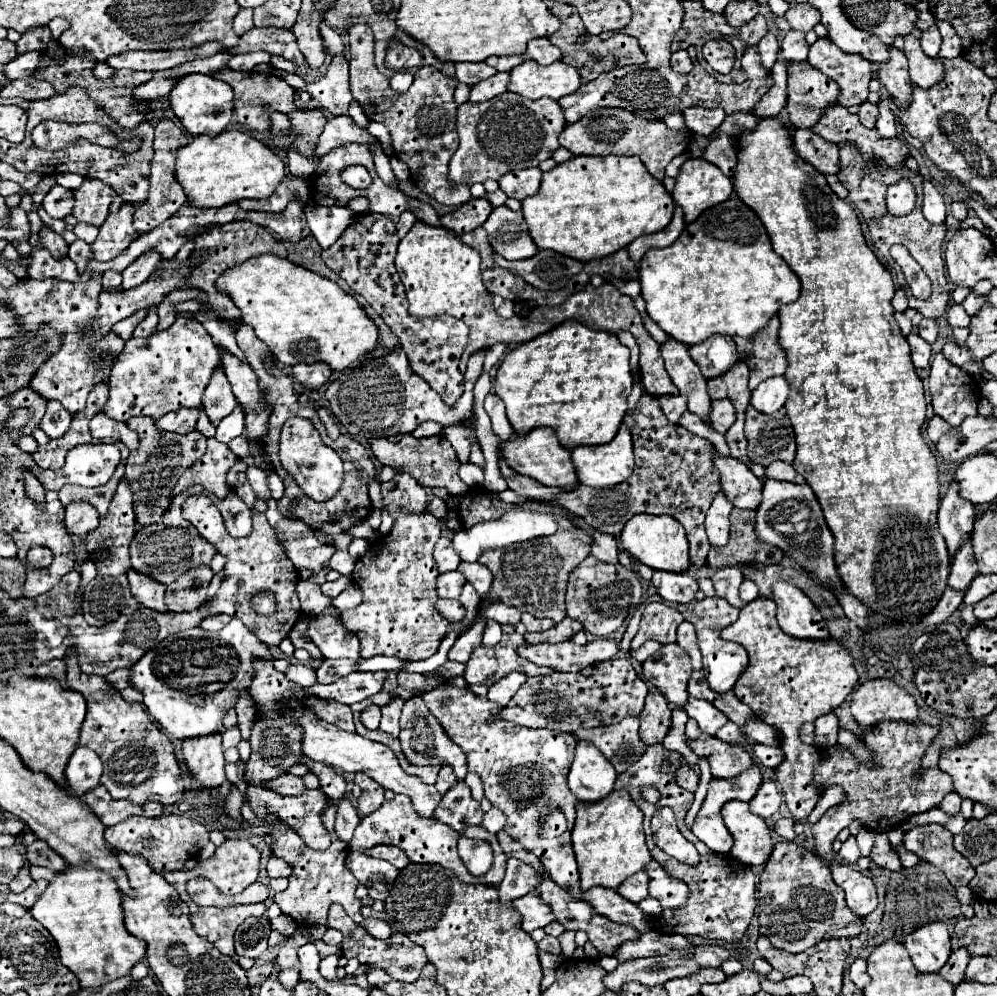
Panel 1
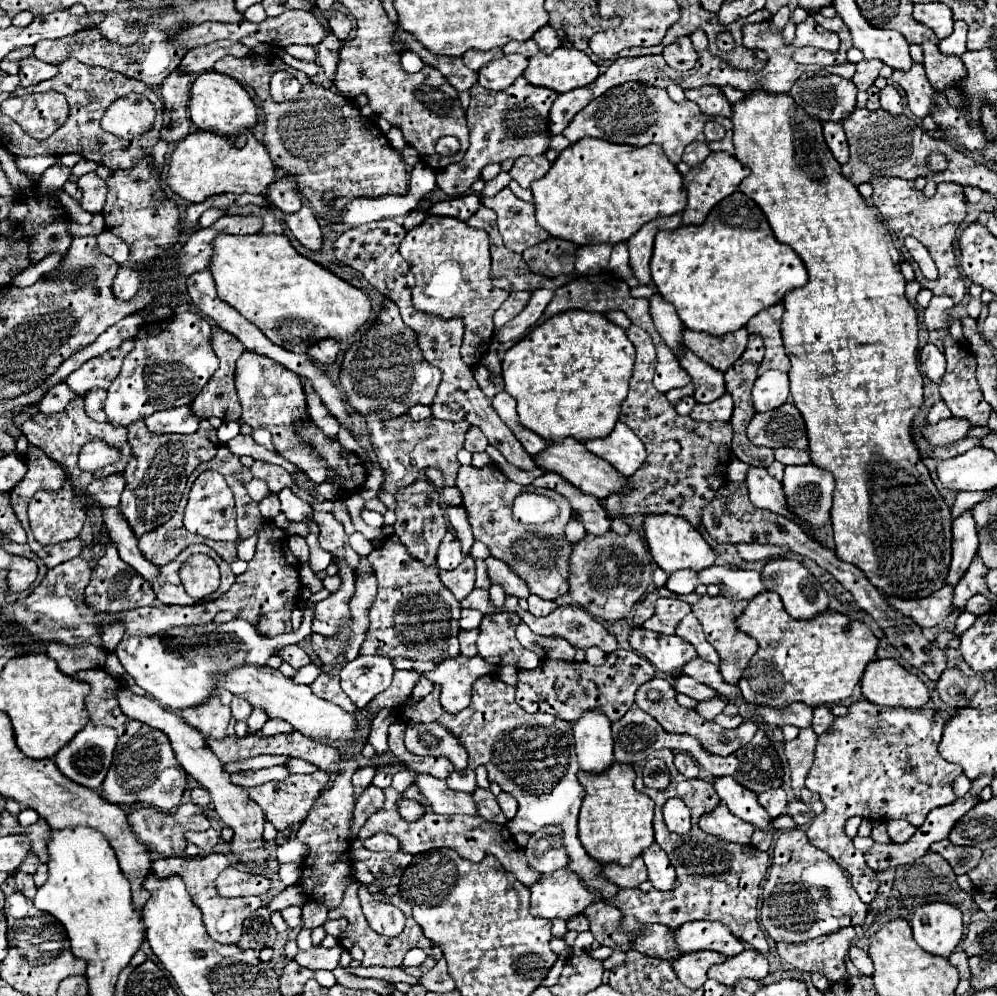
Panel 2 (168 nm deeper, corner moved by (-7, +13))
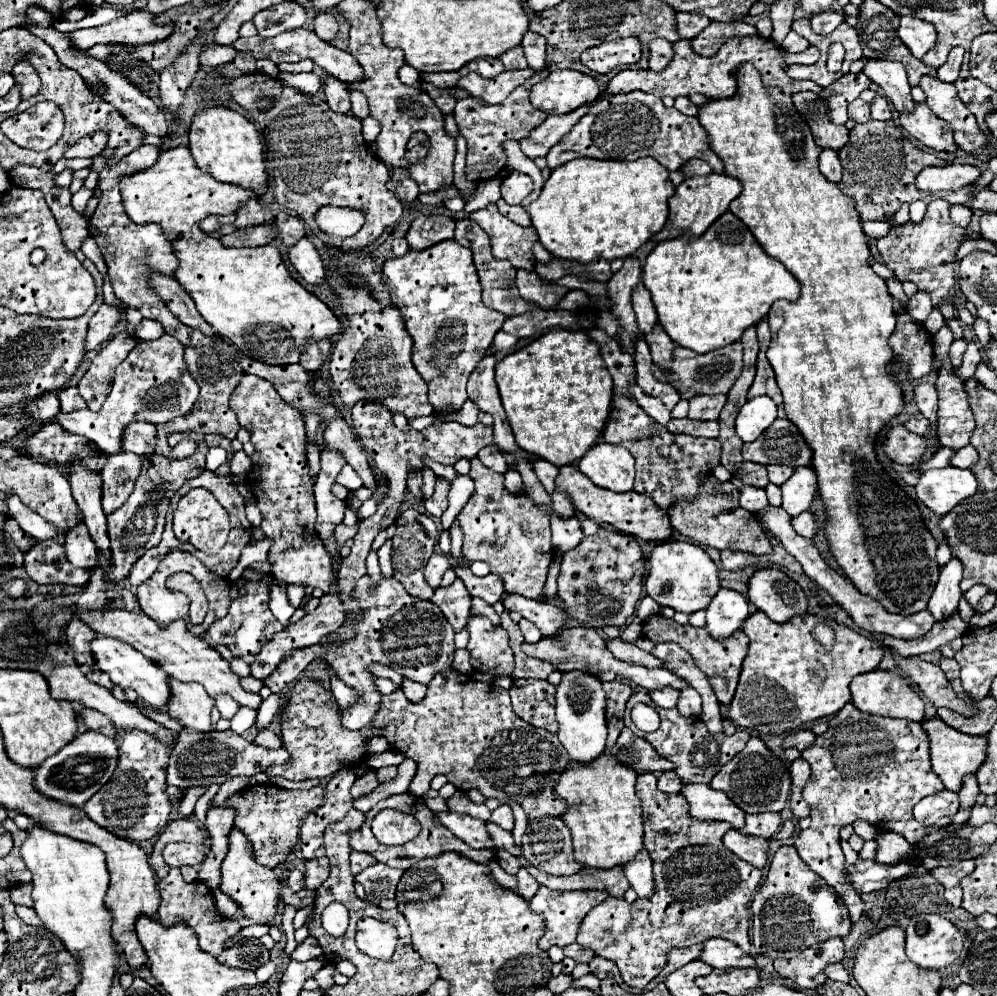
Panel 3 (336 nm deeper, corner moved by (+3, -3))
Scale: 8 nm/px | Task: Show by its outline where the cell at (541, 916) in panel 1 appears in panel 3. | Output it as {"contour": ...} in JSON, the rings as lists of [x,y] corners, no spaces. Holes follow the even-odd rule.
{"contour":[[[540,888],[538,894],[530,900],[530,906],[532,910],[544,914],[546,918],[546,932],[544,936],[540,938],[538,946],[542,950],[548,950],[550,946],[568,946],[572,942],[576,942],[576,936],[578,936],[578,928],[584,920],[584,916],[594,908],[598,906],[600,902],[604,902],[608,898],[608,892],[600,892],[600,890],[572,890],[572,892],[556,892],[556,890],[550,890],[550,888]]]}

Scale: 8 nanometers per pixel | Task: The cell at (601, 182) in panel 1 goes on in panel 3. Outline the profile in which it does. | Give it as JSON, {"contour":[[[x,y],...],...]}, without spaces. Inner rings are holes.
{"contour":[[[576,158],[550,174],[538,200],[530,204],[528,214],[532,218],[532,226],[538,232],[538,240],[552,256],[576,260],[582,264],[598,258],[616,260],[628,258],[664,228],[668,220],[668,198],[672,192],[674,184],[668,178],[668,170],[652,158],[640,158],[634,162]]]}

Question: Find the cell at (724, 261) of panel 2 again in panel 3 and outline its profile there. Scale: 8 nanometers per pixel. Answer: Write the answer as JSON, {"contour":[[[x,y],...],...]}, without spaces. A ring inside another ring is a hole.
{"contour":[[[732,212],[722,214],[702,236],[692,236],[686,240],[684,234],[678,238],[658,242],[652,254],[646,258],[642,282],[652,294],[652,302],[658,312],[658,322],[662,324],[666,334],[678,346],[690,348],[698,354],[706,354],[710,350],[724,348],[740,340],[742,332],[758,324],[776,300],[798,300],[800,296],[798,280],[786,270],[786,266],[780,260],[764,252],[764,248],[756,242],[748,226],[742,220],[738,220]]]}

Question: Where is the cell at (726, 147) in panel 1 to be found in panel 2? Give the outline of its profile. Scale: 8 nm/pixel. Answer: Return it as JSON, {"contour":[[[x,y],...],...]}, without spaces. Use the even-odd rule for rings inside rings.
{"contour":[[[626,82],[622,86],[616,86],[608,92],[604,92],[602,96],[594,98],[586,108],[582,108],[574,120],[566,126],[566,130],[562,132],[572,144],[592,136],[592,138],[602,138],[606,142],[618,142],[618,144],[630,144],[630,146],[648,146],[648,144],[656,144],[664,150],[664,154],[670,158],[672,164],[680,162],[680,156],[686,148],[686,144],[698,140],[698,142],[706,142],[710,146],[710,150],[724,150],[728,154],[734,154],[734,146],[732,146],[732,120],[724,118],[724,116],[706,116],[704,112],[700,112],[700,108],[690,102],[684,100],[680,104],[672,102],[670,96],[666,94],[666,90],[660,88],[652,88],[652,86],[644,86],[640,82]],[[708,120],[716,120],[718,124],[722,124],[726,128],[726,136],[718,142],[706,142],[704,138],[704,124]]]}

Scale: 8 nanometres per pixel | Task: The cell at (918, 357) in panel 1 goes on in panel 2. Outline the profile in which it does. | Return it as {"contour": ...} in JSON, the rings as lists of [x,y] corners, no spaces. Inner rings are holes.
{"contour":[[[928,342],[920,350],[920,370],[922,370],[922,374],[926,374],[930,380],[934,380],[938,384],[944,376],[944,368],[946,368],[944,354],[934,344]]]}

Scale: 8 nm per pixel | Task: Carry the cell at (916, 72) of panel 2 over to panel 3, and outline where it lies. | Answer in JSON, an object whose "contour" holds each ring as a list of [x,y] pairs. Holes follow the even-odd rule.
{"contour":[[[916,104],[914,112],[906,112],[900,116],[900,124],[908,130],[924,146],[938,152],[956,152],[958,146],[952,136],[952,128],[948,122],[934,116],[934,112],[926,104]]]}

